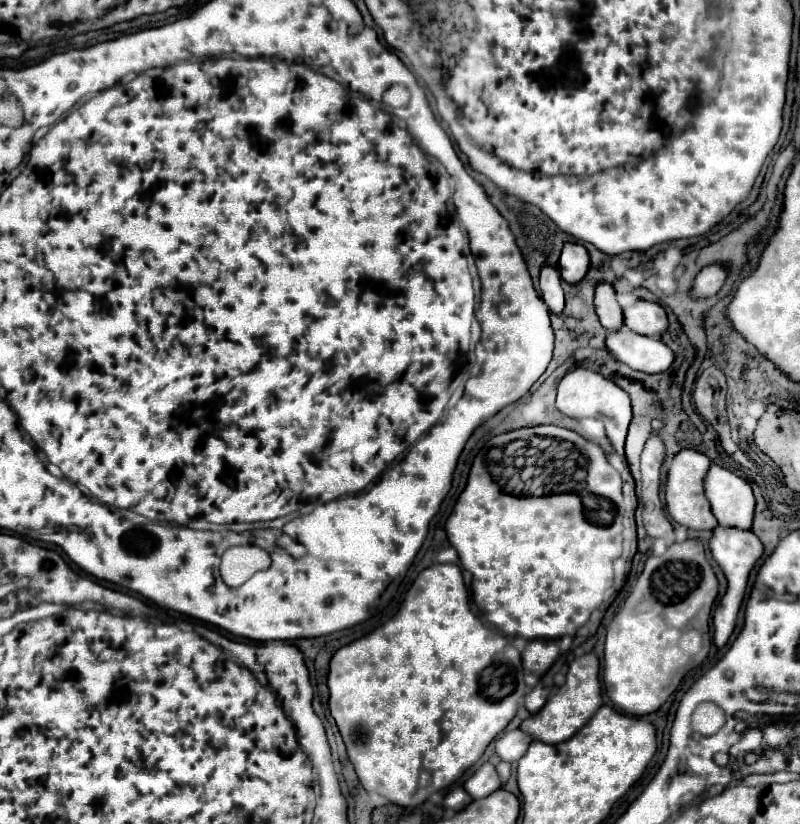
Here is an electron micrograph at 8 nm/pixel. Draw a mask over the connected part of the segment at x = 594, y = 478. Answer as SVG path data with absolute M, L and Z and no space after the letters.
M538 425L538 427L522 427L516 431L502 433L500 437L488 441L480 453L476 455L468 483L460 493L452 515L446 521L446 533L452 547L460 555L460 563L466 571L472 573L472 597L474 603L484 613L486 621L498 627L508 637L522 637L522 639L558 639L564 635L574 635L578 627L582 627L592 611L602 603L606 587L612 585L614 567L612 563L622 555L622 479L620 473L606 461L606 455L600 445L584 439L572 429L556 427L556 425Z

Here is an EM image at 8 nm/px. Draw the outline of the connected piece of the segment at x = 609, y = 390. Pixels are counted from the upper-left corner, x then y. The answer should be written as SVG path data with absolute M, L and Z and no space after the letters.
M576 367L572 371L568 371L560 385L558 385L558 399L556 399L556 407L568 415L568 417L576 417L576 419L582 419L582 417L594 417L594 419L600 419L606 427L606 435L608 439L612 441L614 449L618 453L624 451L624 439L626 439L626 433L628 433L628 425L630 425L630 419L632 419L632 409L630 409L630 397L624 389L620 389L616 383L612 383L610 379L602 377L600 373L596 371L590 371L590 369L584 369L584 367Z

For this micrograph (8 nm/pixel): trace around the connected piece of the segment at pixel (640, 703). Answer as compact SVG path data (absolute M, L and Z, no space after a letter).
M698 539L672 543L662 557L646 559L644 571L606 633L604 685L616 707L630 715L656 711L682 677L708 657L708 619L716 597L718 579Z

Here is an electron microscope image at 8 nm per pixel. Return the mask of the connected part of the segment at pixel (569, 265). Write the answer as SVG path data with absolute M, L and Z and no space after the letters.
M564 243L558 267L562 273L562 279L570 285L574 285L576 281L580 281L590 265L590 257L588 251L584 249L584 245L580 243Z

